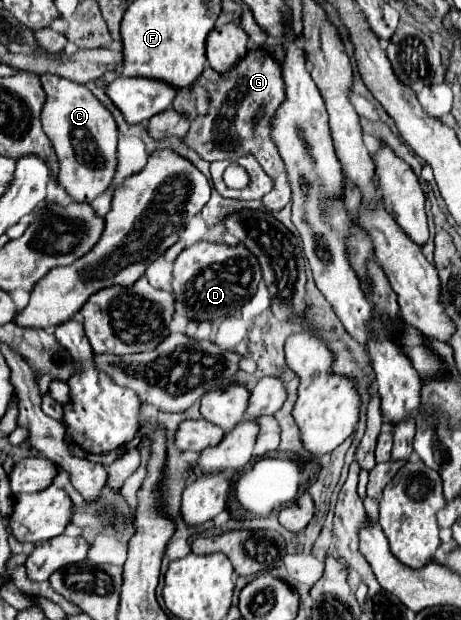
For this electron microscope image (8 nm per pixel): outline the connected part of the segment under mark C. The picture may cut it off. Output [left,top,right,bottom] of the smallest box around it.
[40,74,116,202]

